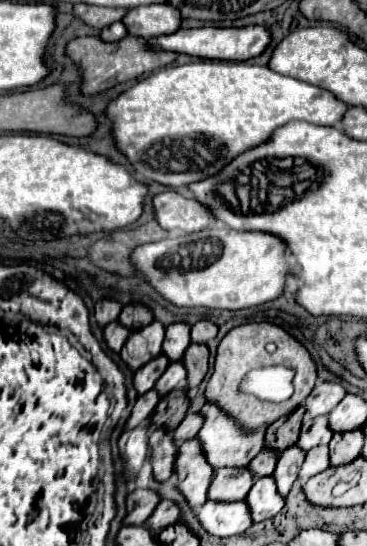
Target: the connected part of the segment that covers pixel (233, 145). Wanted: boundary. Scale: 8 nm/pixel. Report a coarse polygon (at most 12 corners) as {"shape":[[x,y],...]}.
{"shape":[[170,66],[110,106],[130,168],[184,188],[350,106],[268,66]]}

